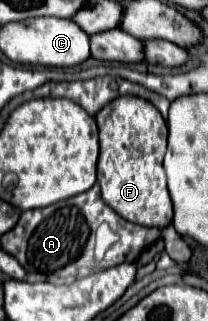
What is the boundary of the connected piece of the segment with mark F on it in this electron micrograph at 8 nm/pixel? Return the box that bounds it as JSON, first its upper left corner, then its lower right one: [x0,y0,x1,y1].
[96,95,174,229]

